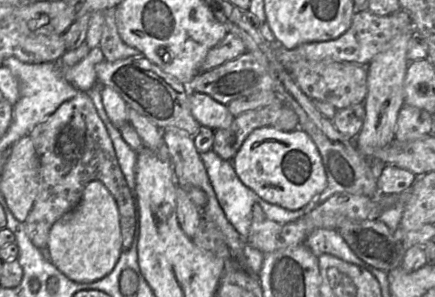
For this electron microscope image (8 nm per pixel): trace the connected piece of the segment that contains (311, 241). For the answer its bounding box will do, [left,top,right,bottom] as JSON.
[304,229,369,270]

